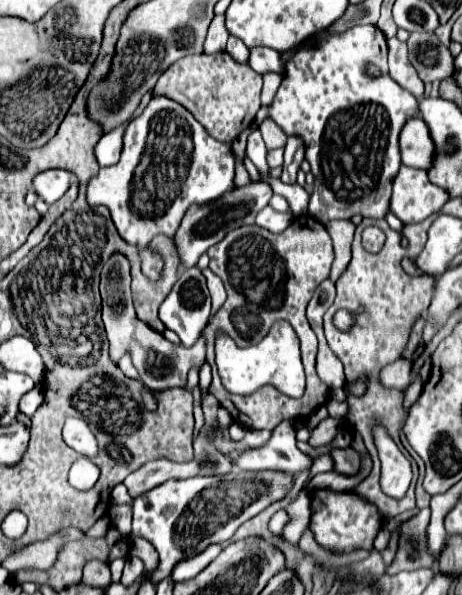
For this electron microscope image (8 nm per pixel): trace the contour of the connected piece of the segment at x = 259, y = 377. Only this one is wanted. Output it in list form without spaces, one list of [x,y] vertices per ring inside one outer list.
[[[286,320],[276,322],[270,332],[260,340],[260,344],[248,348],[238,348],[228,334],[218,332],[214,342],[214,354],[222,384],[234,394],[252,394],[260,386],[272,384],[280,392],[292,396],[292,356],[298,356],[298,344],[298,336]]]

